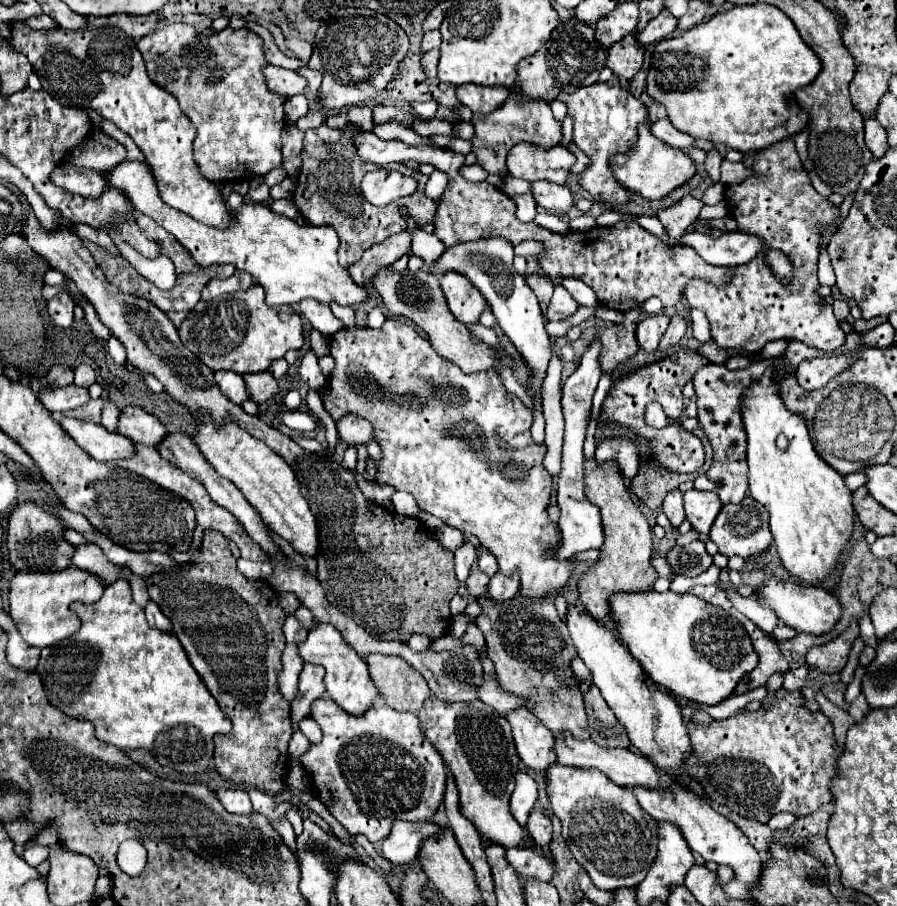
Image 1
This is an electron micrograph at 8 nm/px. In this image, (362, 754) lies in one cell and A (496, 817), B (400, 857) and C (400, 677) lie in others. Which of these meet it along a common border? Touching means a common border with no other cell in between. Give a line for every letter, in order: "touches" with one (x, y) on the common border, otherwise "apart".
A: touches (431, 742)
B: touches (402, 820)
C: touches (398, 710)

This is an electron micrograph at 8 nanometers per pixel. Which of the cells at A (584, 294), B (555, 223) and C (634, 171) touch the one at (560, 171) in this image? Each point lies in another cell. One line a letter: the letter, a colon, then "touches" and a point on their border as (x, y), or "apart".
A: apart
B: apart
C: apart

